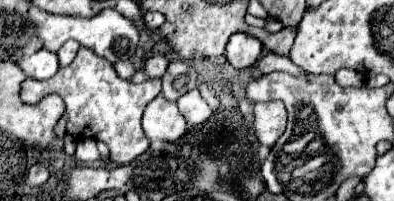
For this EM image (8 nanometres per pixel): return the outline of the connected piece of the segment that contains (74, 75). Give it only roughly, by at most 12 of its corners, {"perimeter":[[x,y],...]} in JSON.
{"perimeter":[[80,48],[50,80],[22,82],[20,98],[66,102],[66,132],[102,140],[130,164],[150,140],[142,112],[160,80],[132,84]]}

